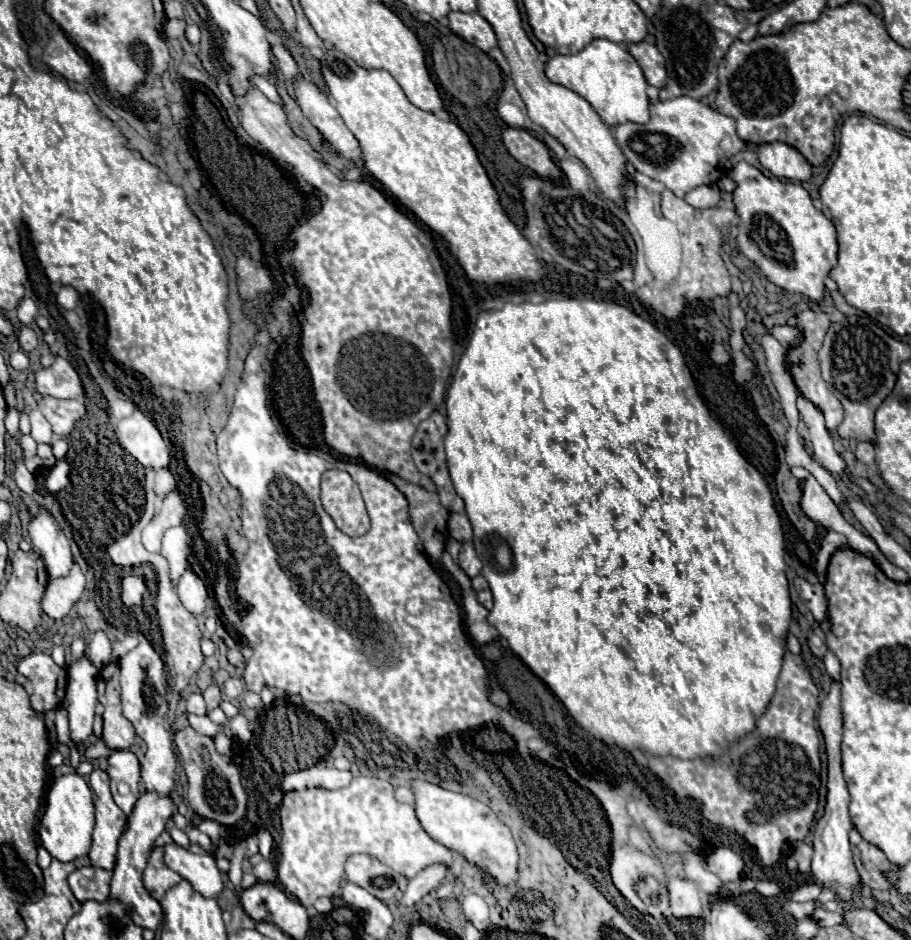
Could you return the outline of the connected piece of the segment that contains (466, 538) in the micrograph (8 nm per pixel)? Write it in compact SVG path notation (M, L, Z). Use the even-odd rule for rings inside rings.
M452 514L448 520L448 532L458 542L470 542L472 540L472 524L466 514Z

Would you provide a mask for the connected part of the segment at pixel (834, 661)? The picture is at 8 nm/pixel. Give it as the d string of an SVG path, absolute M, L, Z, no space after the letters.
M828 651L823 658L823 662L830 678L832 680L839 680L841 666L836 656Z

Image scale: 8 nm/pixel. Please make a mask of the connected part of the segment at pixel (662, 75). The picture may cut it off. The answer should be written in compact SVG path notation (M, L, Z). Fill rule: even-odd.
M642 40L638 44L630 44L628 46L628 52L640 64L640 68L642 68L648 84L652 84L656 88L662 88L666 84L666 78L668 76L666 76L664 58L662 58L662 54L658 52L658 48L652 42Z

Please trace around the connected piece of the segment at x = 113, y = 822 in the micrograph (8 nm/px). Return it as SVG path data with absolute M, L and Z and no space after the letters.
M94 768L90 774L90 788L96 794L96 826L92 834L92 850L88 856L92 866L112 870L116 862L118 838L122 836L122 826L126 824L126 814L112 800L110 780L104 770Z

